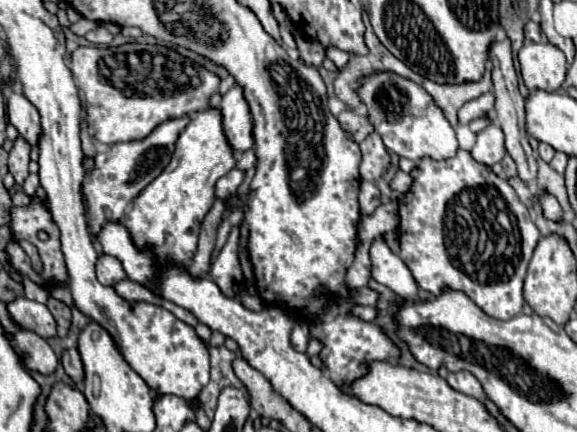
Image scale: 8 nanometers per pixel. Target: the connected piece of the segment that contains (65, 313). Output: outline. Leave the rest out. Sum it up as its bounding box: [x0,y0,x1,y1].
[47,297,71,337]

